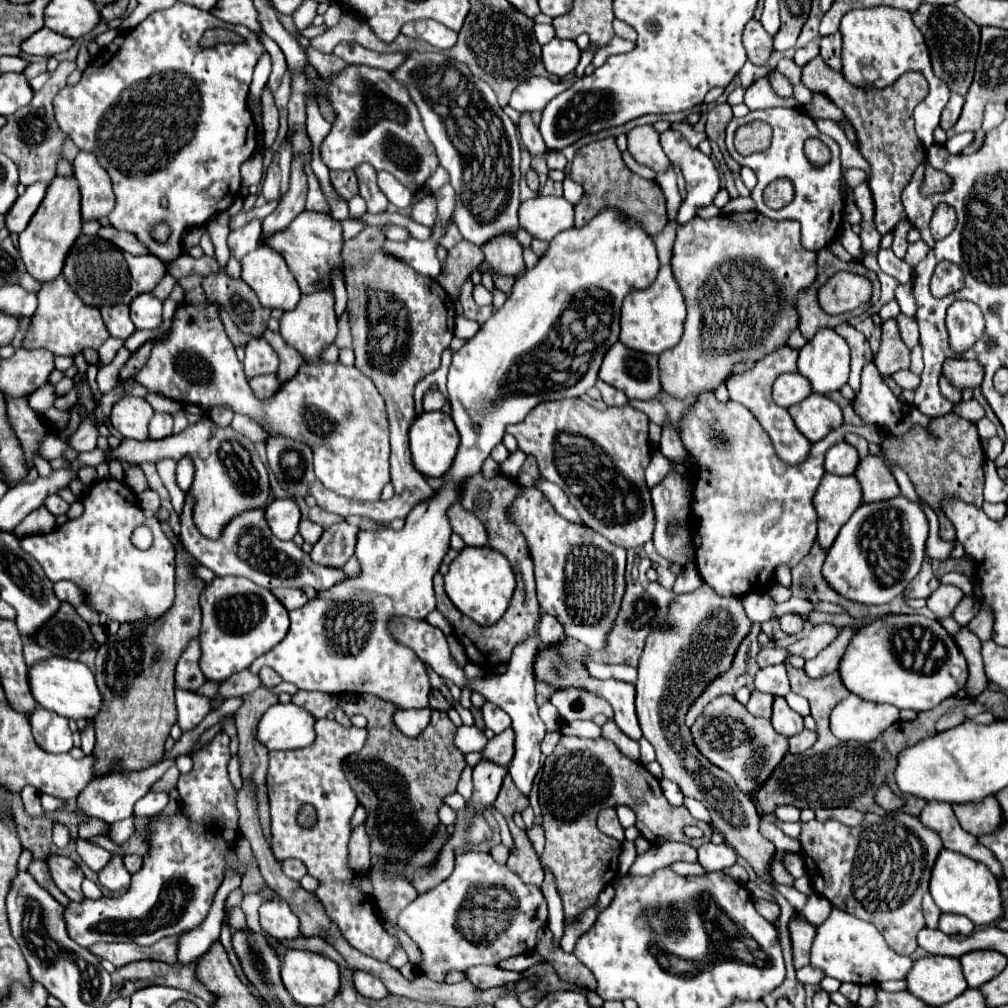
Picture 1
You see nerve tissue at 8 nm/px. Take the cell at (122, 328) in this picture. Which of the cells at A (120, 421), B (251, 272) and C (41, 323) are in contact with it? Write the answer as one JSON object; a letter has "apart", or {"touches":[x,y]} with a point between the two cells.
{"A":"apart","B":"apart","C":{"touches":[104,322]}}

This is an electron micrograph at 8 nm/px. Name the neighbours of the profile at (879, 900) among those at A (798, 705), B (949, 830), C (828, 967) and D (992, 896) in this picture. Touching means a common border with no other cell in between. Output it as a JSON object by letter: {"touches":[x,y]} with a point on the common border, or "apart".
{"A":"apart","B":{"touches":[931,830]},"C":{"touches":[874,927]},"D":{"touches":[932,869]}}

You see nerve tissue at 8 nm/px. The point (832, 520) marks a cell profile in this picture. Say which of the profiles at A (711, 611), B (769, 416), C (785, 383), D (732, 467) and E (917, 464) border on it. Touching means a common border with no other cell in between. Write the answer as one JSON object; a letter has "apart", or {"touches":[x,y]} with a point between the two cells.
{"A":"apart","B":"apart","C":"apart","D":{"touches":[815,507]},"E":"apart"}

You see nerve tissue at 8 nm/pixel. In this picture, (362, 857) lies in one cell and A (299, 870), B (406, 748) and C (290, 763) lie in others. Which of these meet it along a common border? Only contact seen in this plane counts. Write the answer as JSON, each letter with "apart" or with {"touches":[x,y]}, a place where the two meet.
{"A":"apart","B":{"touches":[369,838]},"C":{"touches":[348,854]}}

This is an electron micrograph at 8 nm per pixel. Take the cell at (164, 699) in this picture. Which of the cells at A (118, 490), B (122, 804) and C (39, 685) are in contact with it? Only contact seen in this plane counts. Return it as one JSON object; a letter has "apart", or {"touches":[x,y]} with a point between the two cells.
{"A":{"touches":[173,601]},"B":{"touches":[131,771]},"C":{"touches":[99,692]}}

